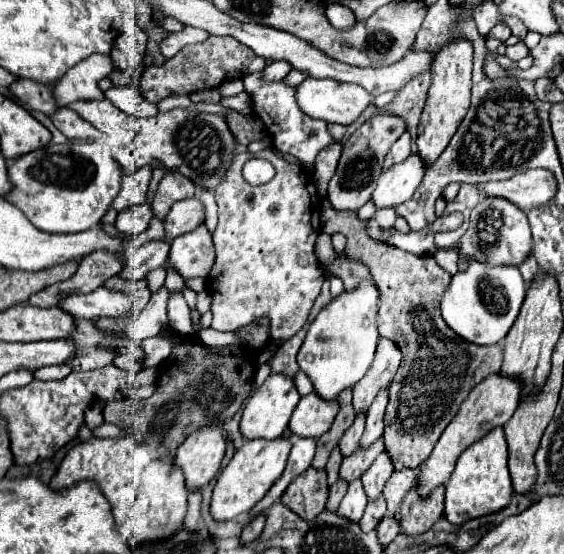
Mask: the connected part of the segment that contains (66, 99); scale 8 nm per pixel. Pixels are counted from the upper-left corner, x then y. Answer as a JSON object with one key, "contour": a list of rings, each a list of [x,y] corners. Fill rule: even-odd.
{"contour":[[[96,53],[68,70],[54,89],[58,105],[66,107],[78,99],[102,99],[104,95],[98,89],[98,81],[104,79],[112,71],[112,67],[114,65],[110,55]]]}

